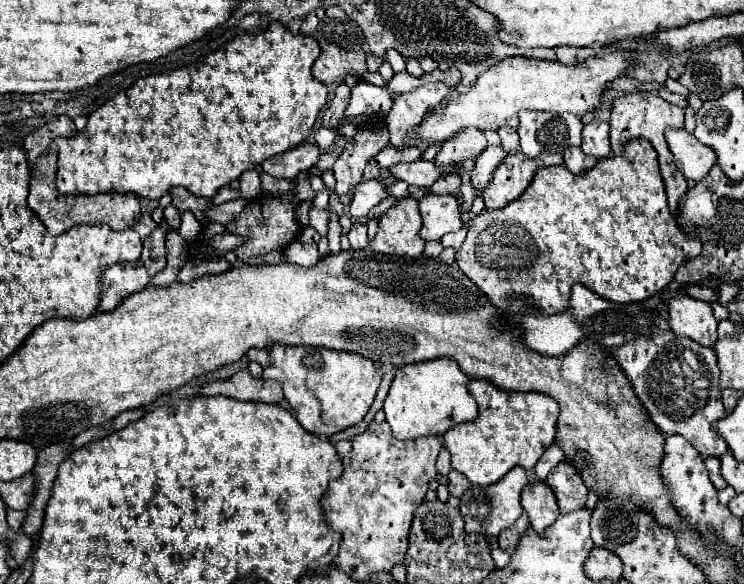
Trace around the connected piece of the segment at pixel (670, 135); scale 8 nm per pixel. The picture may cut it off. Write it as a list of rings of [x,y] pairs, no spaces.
[[[667,129],[665,137],[673,153],[675,165],[685,179],[701,181],[715,165],[715,151],[699,143],[693,133],[687,133],[685,129]]]

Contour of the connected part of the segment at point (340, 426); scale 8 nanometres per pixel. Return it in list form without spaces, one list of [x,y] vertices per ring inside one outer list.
[[[275,343],[271,347],[273,363],[263,369],[265,379],[281,383],[285,399],[295,409],[297,421],[319,437],[331,437],[357,425],[369,411],[383,375],[375,363],[359,353],[333,351],[325,347],[291,347]]]

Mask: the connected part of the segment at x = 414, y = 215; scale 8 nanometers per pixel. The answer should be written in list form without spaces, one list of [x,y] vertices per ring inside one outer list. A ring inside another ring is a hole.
[[[413,197],[401,199],[379,217],[379,231],[371,241],[375,253],[417,257],[423,253],[425,241],[419,237],[421,217]]]

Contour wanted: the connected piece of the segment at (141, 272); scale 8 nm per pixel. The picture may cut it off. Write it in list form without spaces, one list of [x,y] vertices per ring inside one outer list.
[[[163,227],[153,229],[151,235],[143,241],[143,251],[141,251],[141,257],[137,261],[123,261],[123,263],[115,263],[115,265],[109,265],[107,269],[103,269],[103,273],[101,273],[101,303],[97,307],[99,313],[113,311],[127,295],[145,289],[149,285],[151,277],[165,269],[165,265],[167,265],[165,235],[167,235],[167,231]]]

